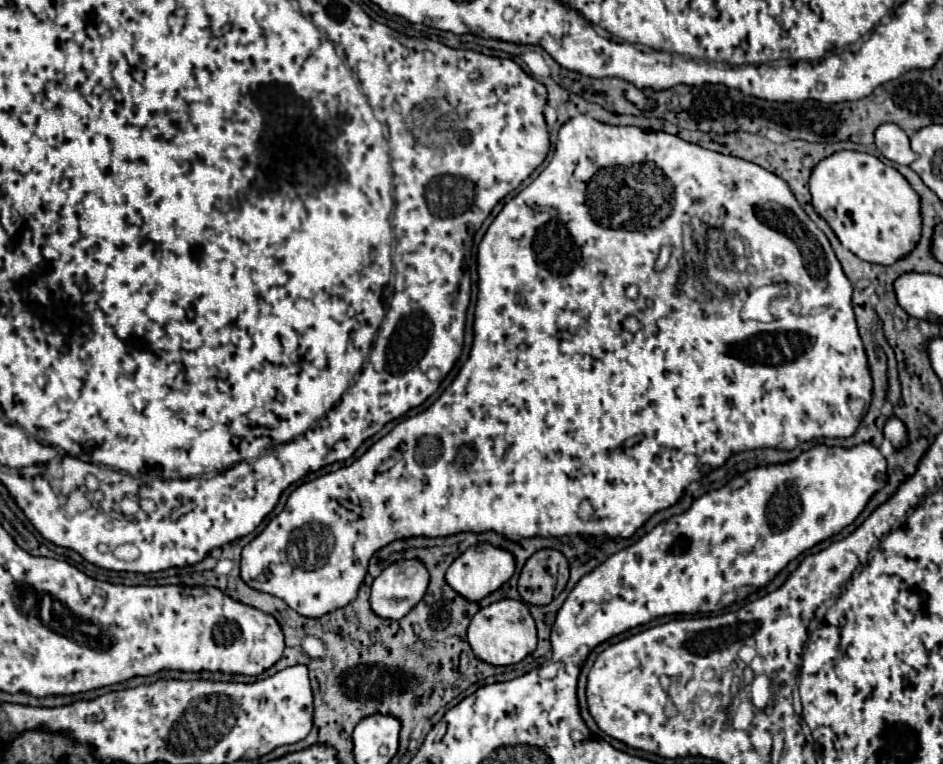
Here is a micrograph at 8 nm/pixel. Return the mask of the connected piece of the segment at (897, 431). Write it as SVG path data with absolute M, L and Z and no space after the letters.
M893 416L887 420L887 424L883 428L883 434L895 446L899 446L899 444L903 444L903 440L907 440L907 430L905 430L903 422L899 418L893 418Z

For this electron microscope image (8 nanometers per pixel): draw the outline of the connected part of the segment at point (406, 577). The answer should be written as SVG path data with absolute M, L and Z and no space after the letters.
M419 560L387 566L371 586L371 608L381 618L403 618L425 594L429 570Z

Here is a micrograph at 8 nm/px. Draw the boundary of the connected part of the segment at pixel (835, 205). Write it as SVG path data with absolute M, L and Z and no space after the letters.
M841 150L823 158L811 172L809 192L815 212L831 226L841 246L861 260L893 264L909 254L921 236L919 196L895 168L871 154Z

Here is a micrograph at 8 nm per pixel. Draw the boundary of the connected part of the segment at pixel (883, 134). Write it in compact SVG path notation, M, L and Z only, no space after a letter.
M883 124L875 130L875 148L891 162L911 164L915 152L909 148L909 136L895 124Z

